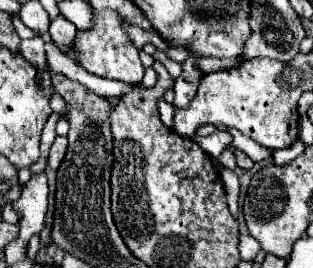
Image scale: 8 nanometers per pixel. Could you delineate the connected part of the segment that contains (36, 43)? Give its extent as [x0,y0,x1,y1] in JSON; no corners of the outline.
[21,37,45,69]

